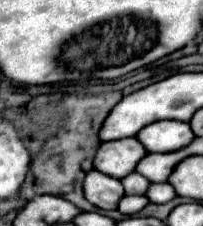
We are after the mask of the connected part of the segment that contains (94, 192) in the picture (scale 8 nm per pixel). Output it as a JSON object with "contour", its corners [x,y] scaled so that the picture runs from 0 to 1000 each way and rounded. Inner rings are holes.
{"contour":[[[448,752],[429,770],[409,805],[409,841],[448,903],[507,903],[507,912],[478,912],[498,929],[576,929],[586,885],[616,867],[596,796],[547,788],[478,752]]]}

